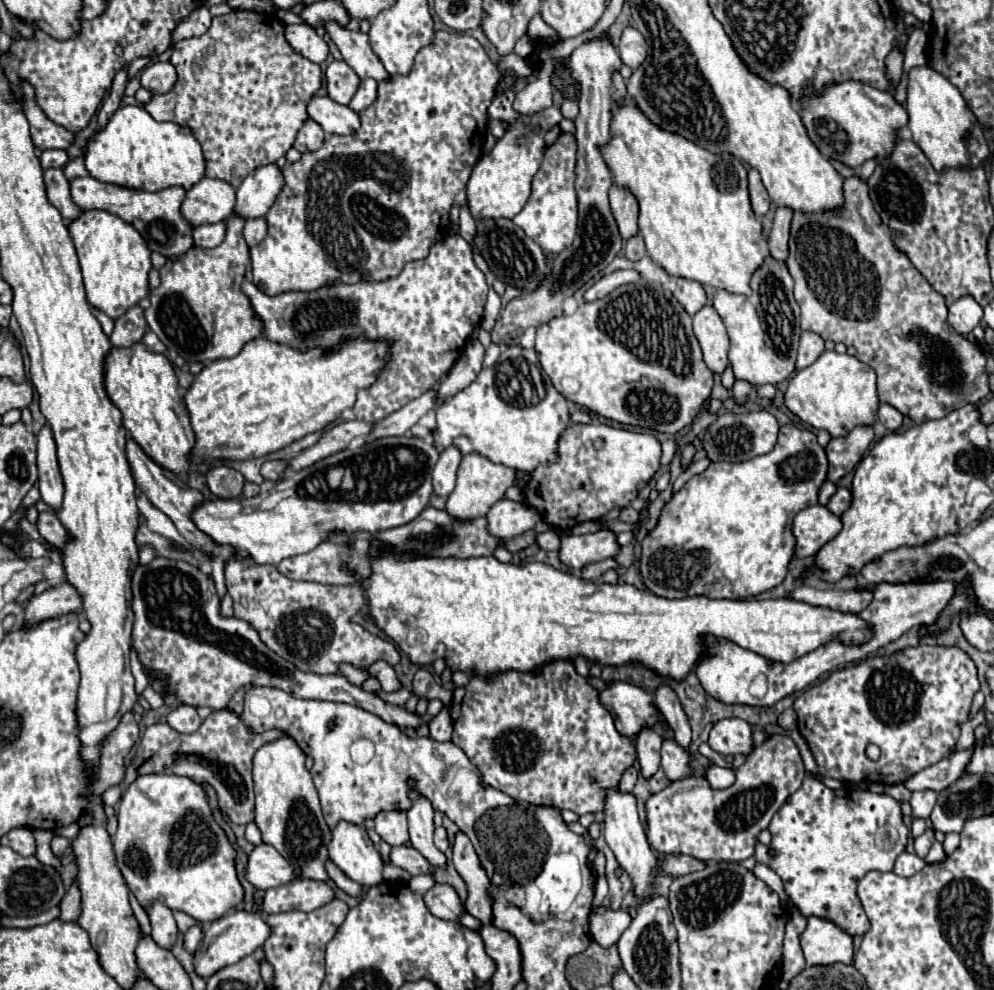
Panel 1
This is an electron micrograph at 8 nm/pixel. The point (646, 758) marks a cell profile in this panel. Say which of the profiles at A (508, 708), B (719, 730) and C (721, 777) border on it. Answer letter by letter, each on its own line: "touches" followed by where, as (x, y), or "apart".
A: touches (634, 748)
B: apart
C: apart

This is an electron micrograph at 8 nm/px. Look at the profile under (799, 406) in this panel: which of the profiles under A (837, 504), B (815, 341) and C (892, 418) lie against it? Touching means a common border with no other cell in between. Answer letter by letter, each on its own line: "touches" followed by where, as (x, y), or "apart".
A: apart
B: touches (811, 363)
C: touches (876, 411)

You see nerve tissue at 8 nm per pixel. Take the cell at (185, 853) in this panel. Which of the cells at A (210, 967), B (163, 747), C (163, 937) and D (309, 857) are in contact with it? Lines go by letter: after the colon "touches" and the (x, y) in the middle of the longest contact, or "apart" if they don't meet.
A: touches (220, 917)
B: touches (158, 772)
C: touches (161, 903)
D: apart

